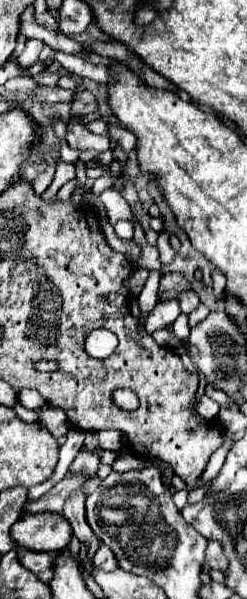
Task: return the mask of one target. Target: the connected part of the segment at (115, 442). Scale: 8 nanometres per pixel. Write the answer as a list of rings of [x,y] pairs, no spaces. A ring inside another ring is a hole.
[[[99,431],[99,449],[119,451],[123,445],[123,435],[119,431]]]

